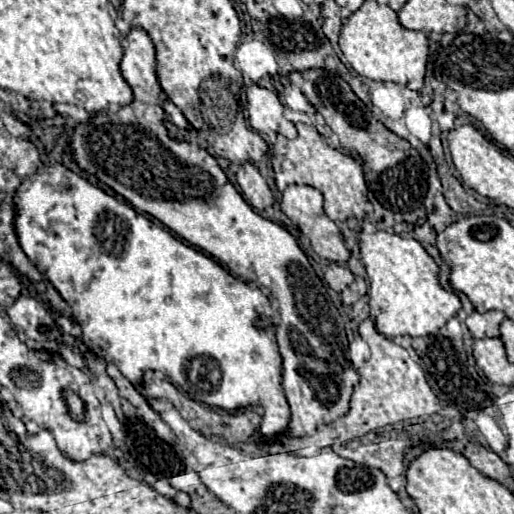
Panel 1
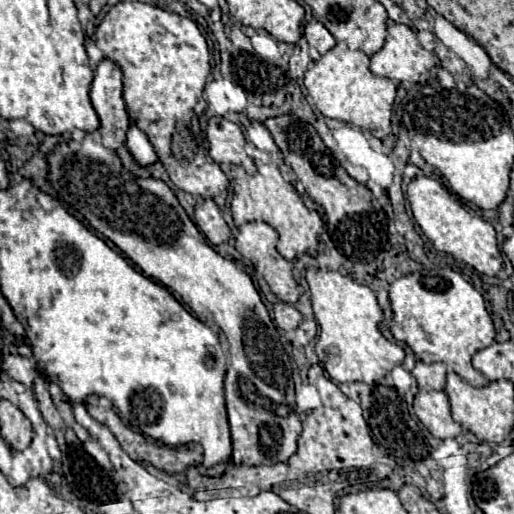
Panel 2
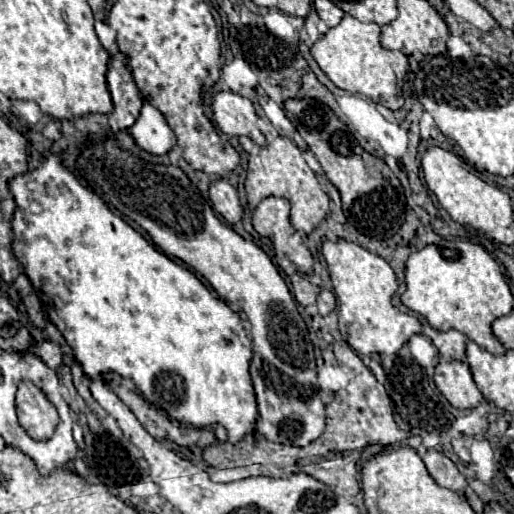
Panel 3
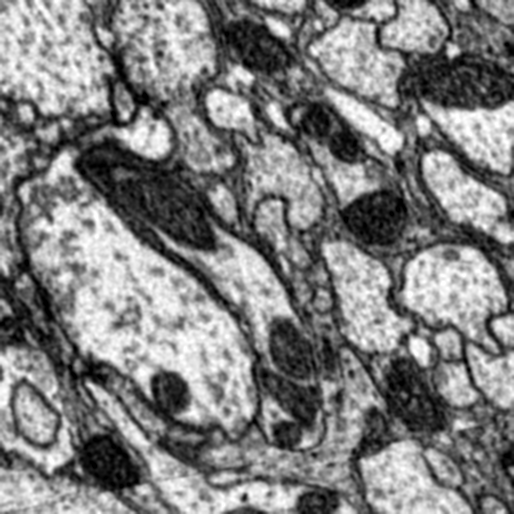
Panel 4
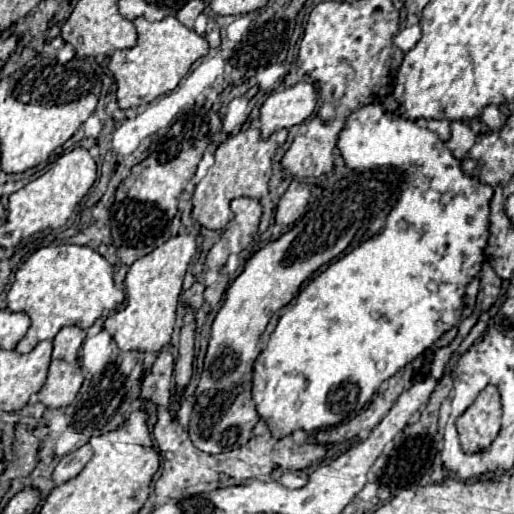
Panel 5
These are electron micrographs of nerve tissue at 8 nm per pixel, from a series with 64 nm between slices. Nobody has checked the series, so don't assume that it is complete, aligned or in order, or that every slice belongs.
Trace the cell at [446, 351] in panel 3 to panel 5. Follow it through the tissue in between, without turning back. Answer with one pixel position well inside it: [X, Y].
[68, 340]

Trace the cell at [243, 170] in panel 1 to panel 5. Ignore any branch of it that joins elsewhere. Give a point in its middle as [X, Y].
[290, 207]

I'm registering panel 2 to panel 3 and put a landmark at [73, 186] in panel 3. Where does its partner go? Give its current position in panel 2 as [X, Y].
[56, 204]

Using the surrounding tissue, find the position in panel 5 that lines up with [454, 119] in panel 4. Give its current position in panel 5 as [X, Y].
[59, 119]

